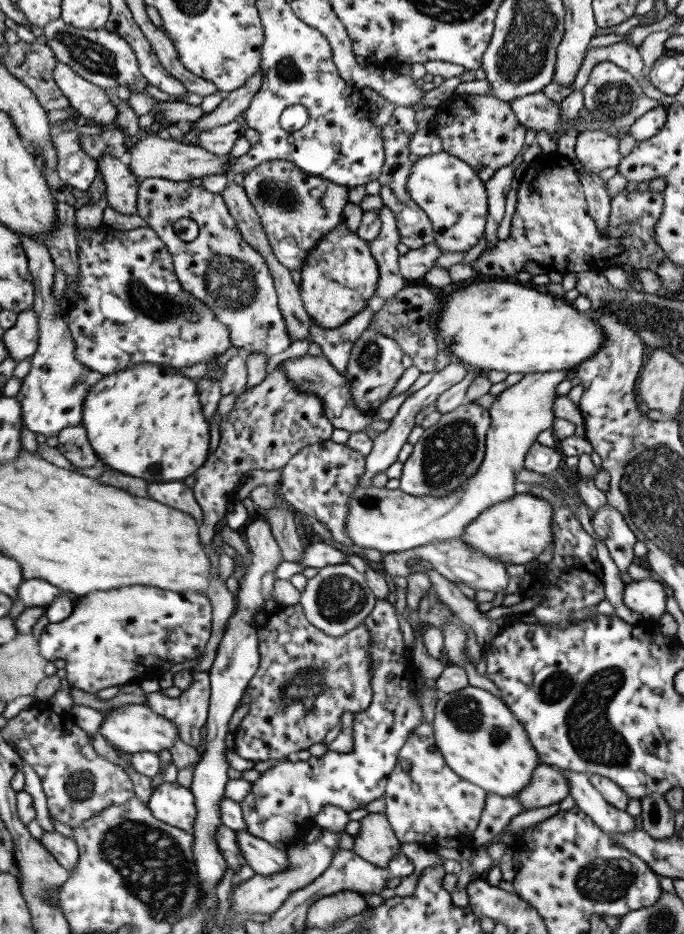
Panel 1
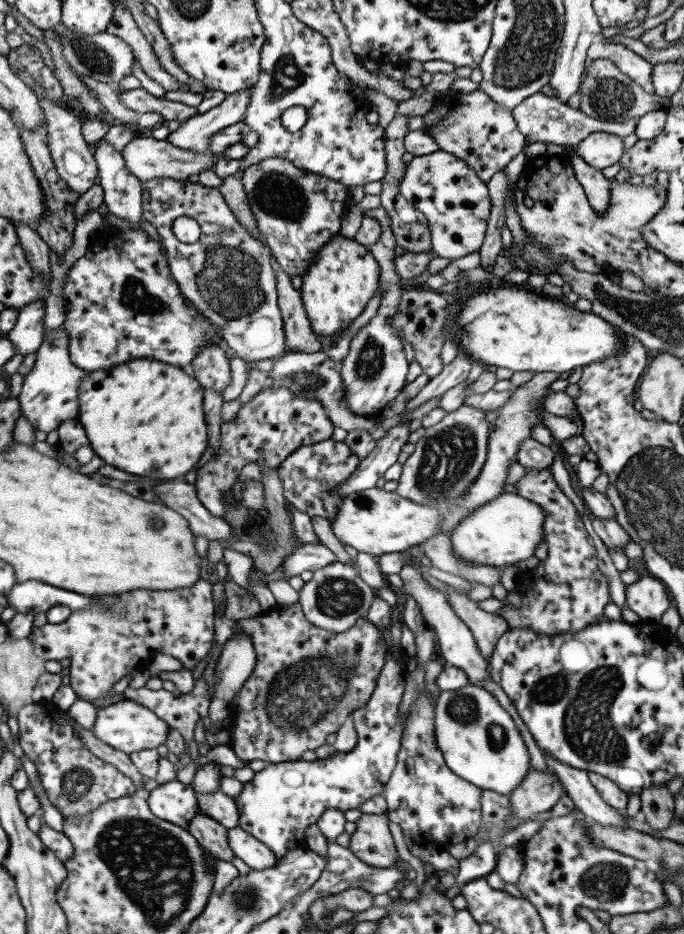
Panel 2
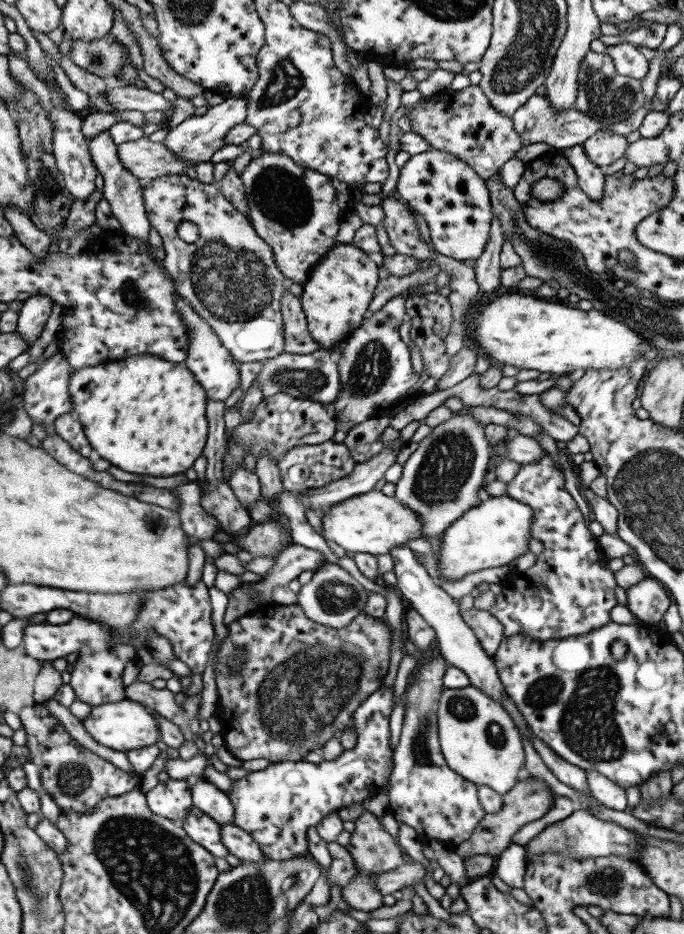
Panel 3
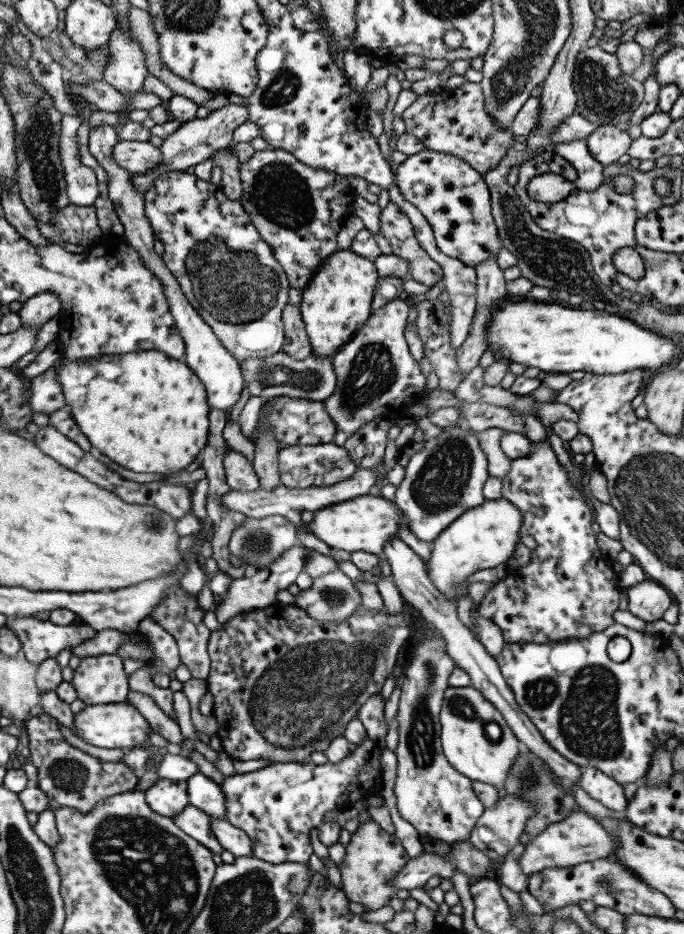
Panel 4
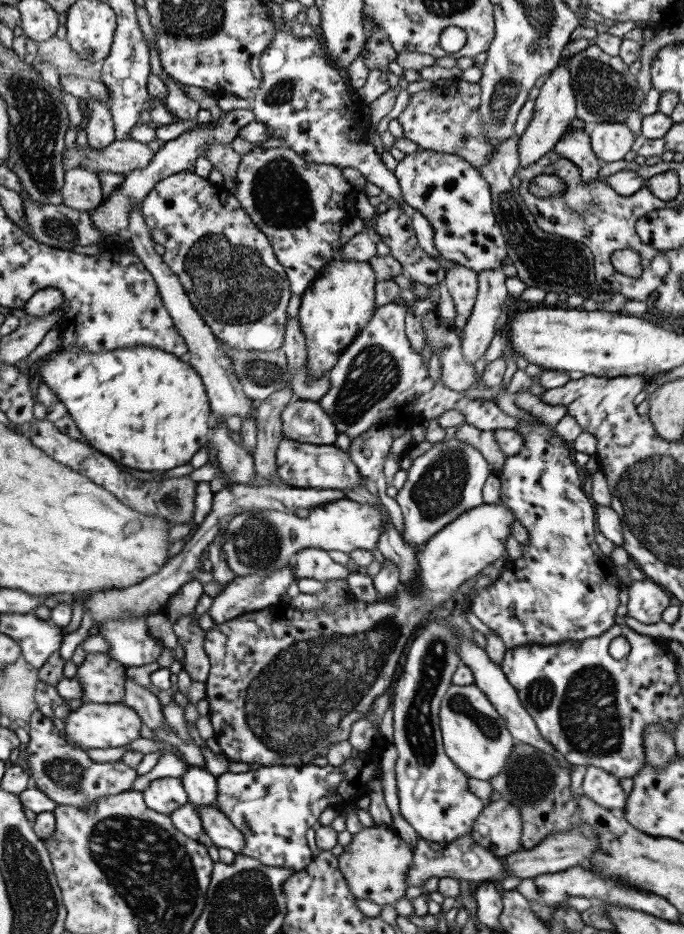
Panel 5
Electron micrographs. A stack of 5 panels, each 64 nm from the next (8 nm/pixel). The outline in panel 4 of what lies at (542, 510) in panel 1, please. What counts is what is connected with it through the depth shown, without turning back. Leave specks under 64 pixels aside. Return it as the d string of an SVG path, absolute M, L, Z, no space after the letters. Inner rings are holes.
M503 498L484 499L483 504L462 512L429 544L431 552L424 565L427 578L441 594L450 594L456 584L473 572L507 562L515 543L519 543L519 530L522 530L521 512L513 504Z

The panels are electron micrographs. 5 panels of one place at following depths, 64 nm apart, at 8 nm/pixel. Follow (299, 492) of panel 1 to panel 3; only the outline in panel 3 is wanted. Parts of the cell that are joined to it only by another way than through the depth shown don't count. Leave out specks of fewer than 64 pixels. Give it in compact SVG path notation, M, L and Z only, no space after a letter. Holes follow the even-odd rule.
M330 440L321 444L299 445L293 447L277 460L276 465L280 474L282 489L299 492L311 488L319 488L329 482L347 476L355 466L355 460L343 443Z

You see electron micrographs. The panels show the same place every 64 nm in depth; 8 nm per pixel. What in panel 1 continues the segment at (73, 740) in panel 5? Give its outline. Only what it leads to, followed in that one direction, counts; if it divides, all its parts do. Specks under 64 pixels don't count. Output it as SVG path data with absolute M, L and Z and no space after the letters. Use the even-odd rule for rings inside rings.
M125 704L105 713L98 733L115 749L128 753L129 756L139 752L156 754L163 749L169 749L175 739L179 739L177 726L169 720L155 714L147 705Z

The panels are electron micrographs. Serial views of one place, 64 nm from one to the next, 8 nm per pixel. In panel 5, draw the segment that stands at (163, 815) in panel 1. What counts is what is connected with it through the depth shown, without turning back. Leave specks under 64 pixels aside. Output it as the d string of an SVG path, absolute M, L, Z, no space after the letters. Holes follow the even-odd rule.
M157 778L141 791L141 795L150 810L167 816L188 802L177 778Z

